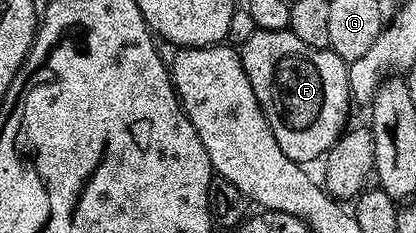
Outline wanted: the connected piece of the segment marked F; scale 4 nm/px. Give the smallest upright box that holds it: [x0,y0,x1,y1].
[240,31,348,165]

